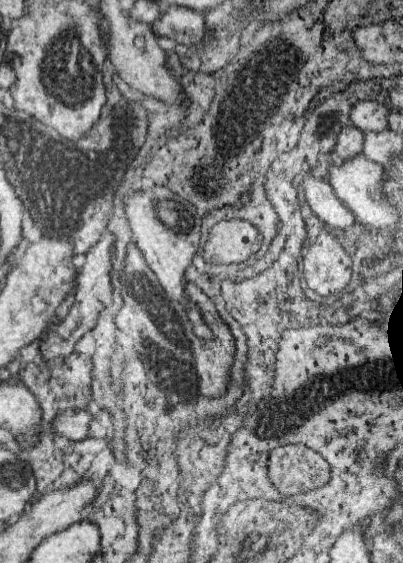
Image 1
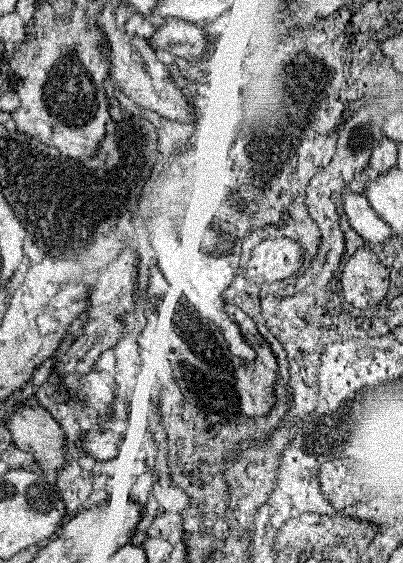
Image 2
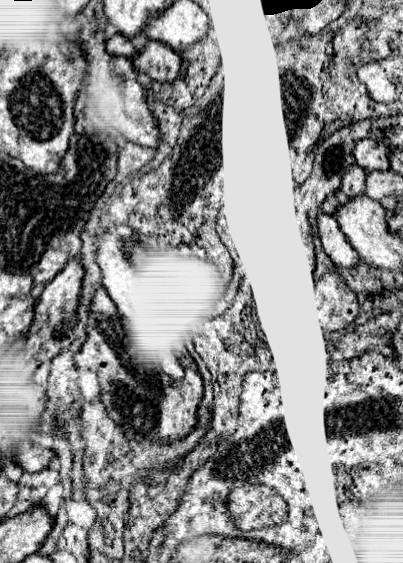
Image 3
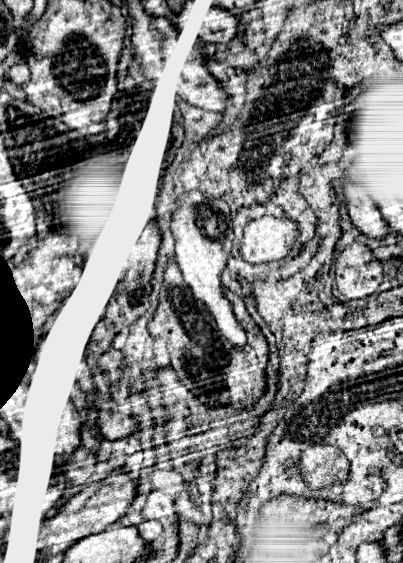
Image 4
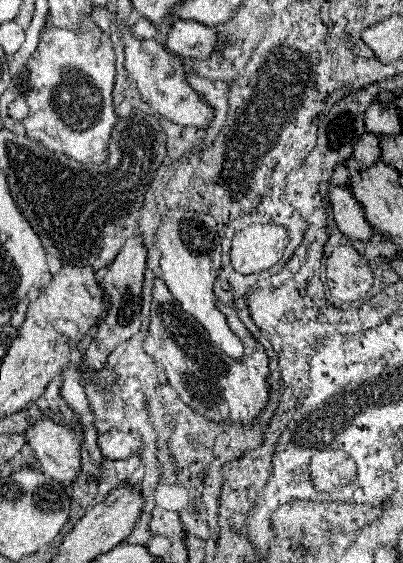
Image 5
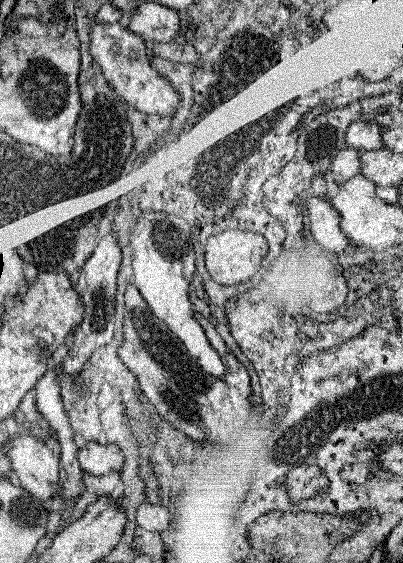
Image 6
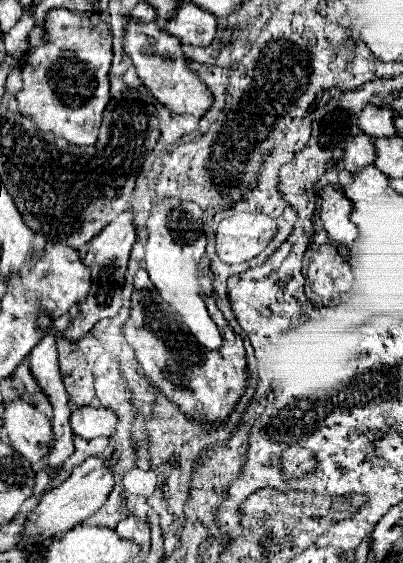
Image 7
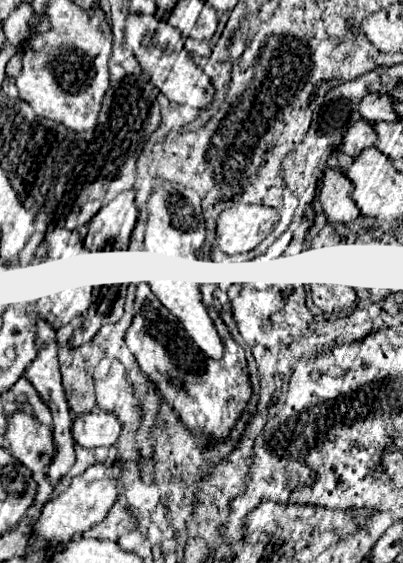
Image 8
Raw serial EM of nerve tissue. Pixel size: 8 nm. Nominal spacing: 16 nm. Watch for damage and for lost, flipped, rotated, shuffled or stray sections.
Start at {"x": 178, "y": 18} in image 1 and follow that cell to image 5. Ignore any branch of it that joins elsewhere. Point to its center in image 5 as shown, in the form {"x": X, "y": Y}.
{"x": 191, "y": 41}

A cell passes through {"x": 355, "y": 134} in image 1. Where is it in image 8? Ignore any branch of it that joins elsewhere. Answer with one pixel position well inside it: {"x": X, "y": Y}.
{"x": 361, "y": 135}

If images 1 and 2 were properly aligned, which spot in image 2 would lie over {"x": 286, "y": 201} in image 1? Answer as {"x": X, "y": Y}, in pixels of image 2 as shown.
{"x": 324, "y": 217}

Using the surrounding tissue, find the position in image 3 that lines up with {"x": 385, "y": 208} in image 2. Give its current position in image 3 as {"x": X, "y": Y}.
{"x": 351, "y": 231}

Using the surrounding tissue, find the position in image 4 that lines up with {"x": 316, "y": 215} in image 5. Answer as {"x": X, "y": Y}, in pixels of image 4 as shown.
{"x": 332, "y": 211}

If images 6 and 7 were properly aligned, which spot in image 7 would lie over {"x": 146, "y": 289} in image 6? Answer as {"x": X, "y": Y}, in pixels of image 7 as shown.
{"x": 155, "y": 271}

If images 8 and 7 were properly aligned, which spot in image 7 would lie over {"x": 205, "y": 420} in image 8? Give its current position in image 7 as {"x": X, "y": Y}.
{"x": 204, "y": 410}

